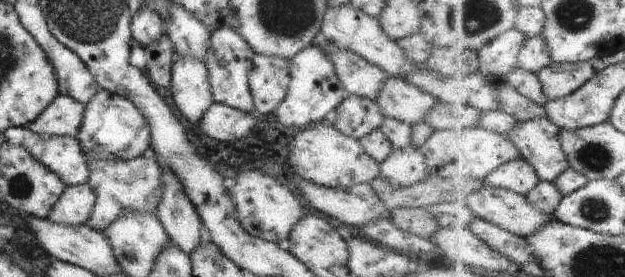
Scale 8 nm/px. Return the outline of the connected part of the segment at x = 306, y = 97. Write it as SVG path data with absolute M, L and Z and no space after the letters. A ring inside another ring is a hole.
M316 45L308 46L298 52L289 61L290 84L284 101L276 108L275 114L280 124L291 126L309 126L312 122L326 119L326 115L334 110L349 94L336 75L334 64L328 60L328 54Z

